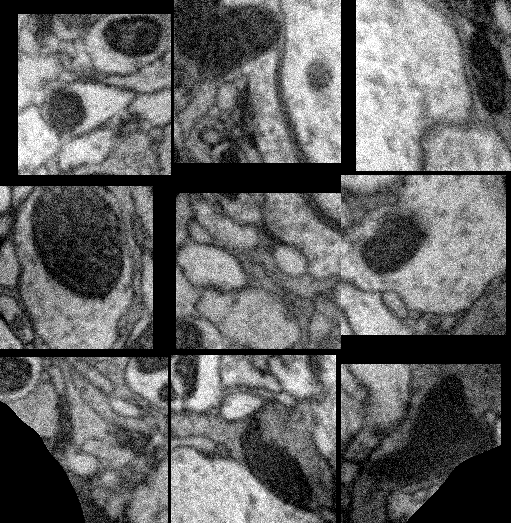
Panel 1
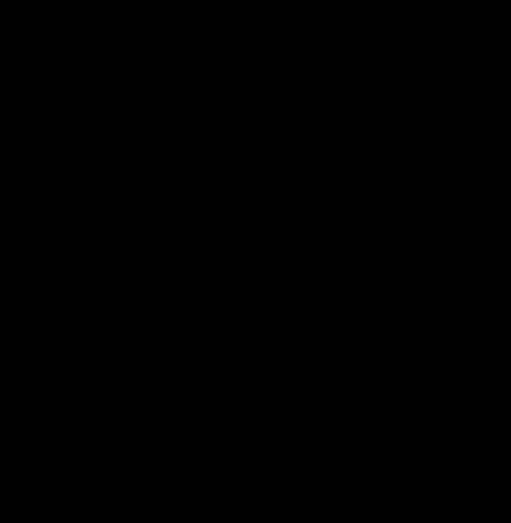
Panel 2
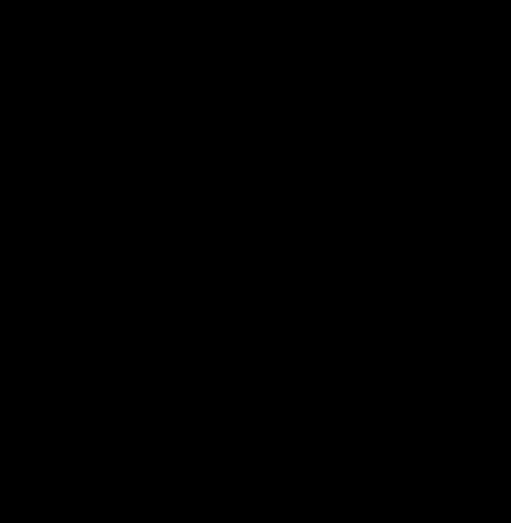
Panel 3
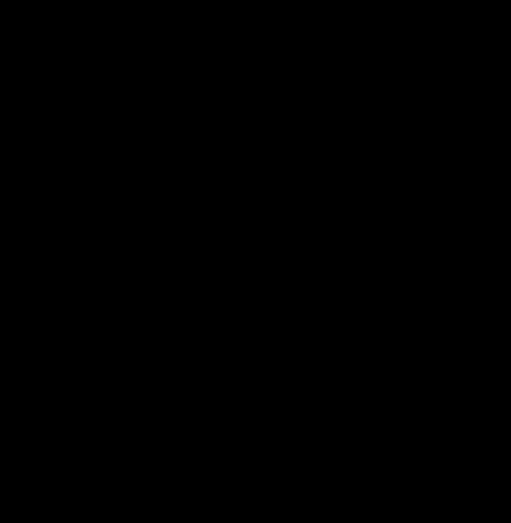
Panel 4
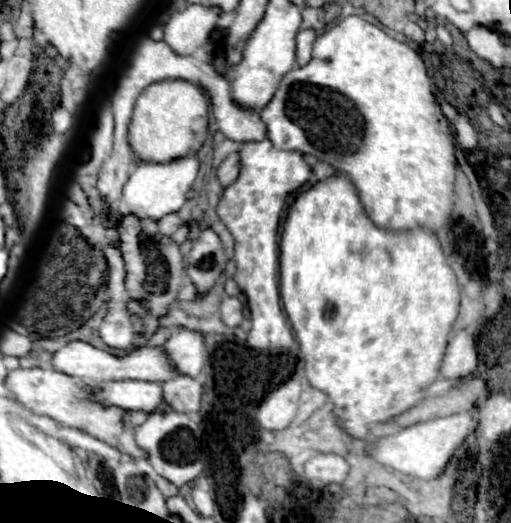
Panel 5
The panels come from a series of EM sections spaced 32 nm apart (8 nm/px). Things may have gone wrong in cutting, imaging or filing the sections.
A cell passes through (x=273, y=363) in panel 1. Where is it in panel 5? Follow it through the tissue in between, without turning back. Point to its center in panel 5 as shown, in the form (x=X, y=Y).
(x=188, y=31)

